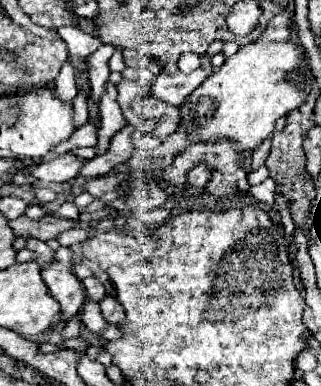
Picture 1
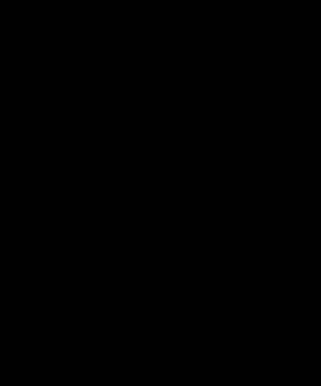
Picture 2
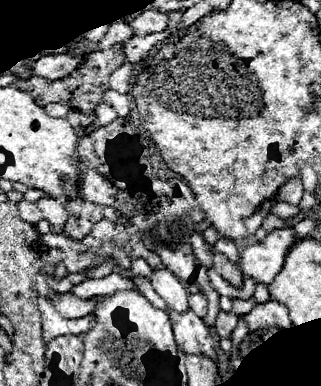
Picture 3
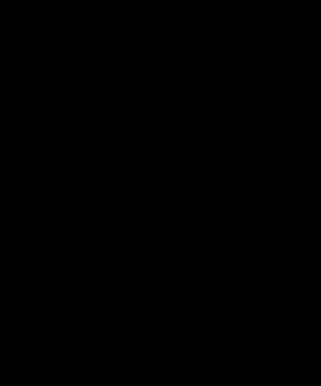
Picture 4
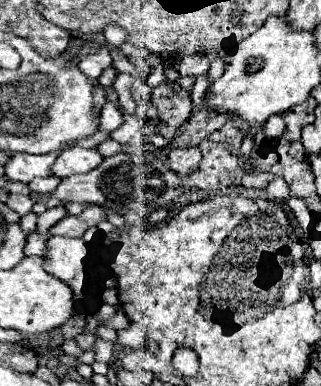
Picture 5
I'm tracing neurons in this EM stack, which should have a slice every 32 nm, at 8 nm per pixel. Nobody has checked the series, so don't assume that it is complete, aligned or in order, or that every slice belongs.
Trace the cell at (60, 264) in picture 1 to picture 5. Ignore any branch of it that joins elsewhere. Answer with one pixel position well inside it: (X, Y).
(67, 258)

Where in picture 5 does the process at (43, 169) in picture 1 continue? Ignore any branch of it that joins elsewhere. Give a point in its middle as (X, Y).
(73, 160)

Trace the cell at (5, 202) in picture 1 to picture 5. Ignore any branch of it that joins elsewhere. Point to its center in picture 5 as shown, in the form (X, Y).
(23, 205)

